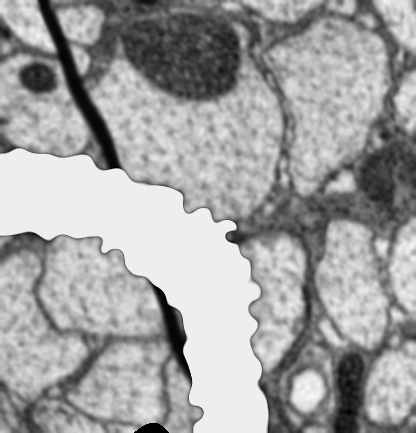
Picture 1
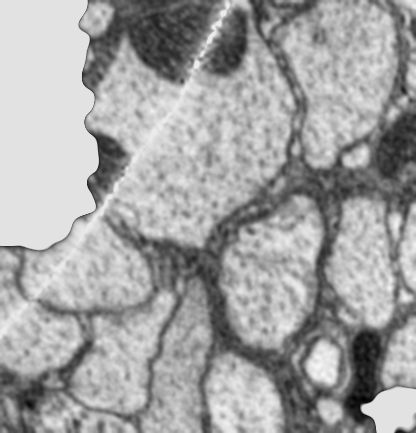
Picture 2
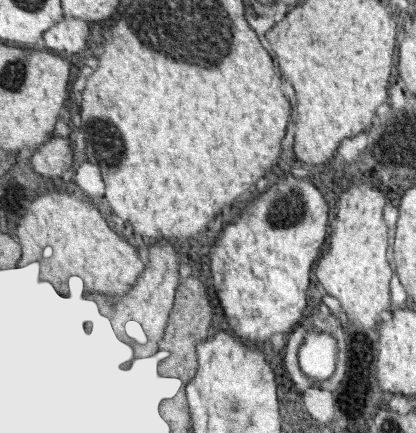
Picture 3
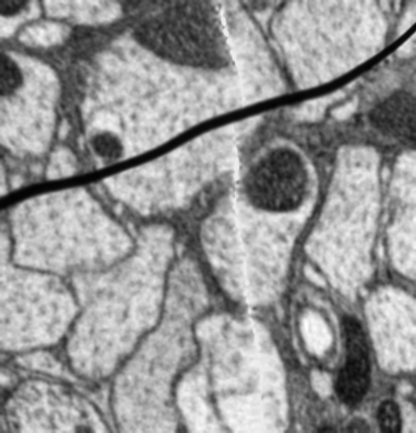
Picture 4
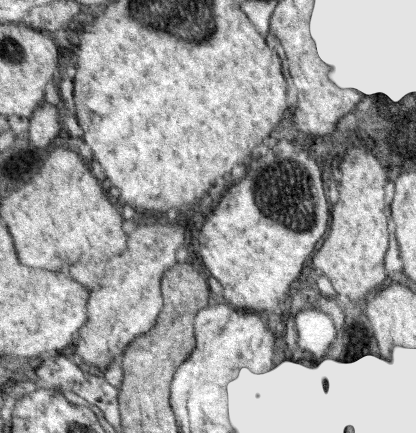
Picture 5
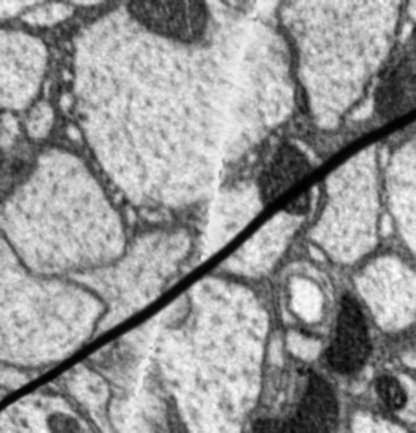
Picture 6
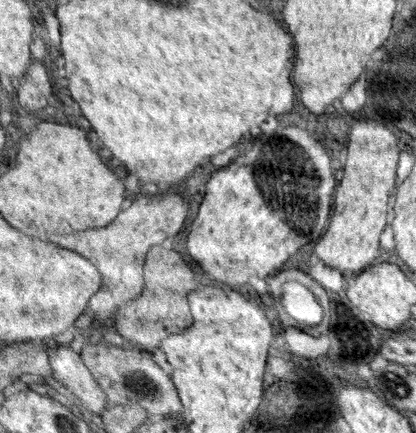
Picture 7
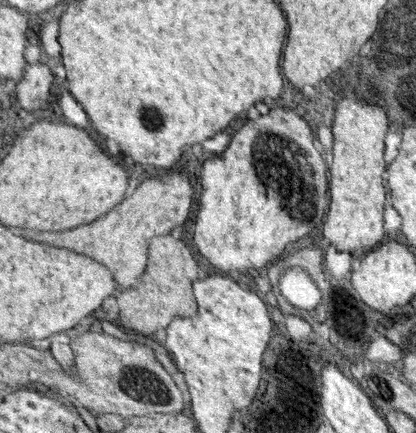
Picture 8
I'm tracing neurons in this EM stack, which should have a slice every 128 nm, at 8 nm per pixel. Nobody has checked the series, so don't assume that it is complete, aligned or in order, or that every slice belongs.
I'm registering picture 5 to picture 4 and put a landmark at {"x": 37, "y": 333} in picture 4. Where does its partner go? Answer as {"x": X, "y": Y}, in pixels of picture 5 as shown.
{"x": 45, "y": 342}

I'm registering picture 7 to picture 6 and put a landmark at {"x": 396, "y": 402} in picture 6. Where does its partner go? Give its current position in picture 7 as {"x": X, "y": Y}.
{"x": 403, "y": 399}

